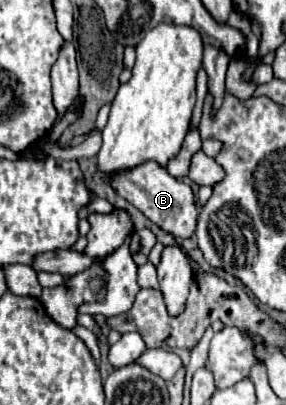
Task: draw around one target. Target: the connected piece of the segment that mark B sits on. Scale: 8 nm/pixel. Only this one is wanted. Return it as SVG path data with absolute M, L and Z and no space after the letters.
M145 162L137 168L133 168L133 170L119 172L117 176L109 178L109 184L117 190L119 196L123 196L129 204L139 208L163 232L175 236L175 240L187 240L187 238L193 236L193 232L197 228L197 214L199 214L195 194L191 190L191 186L187 186L179 178L173 178L159 164Z

